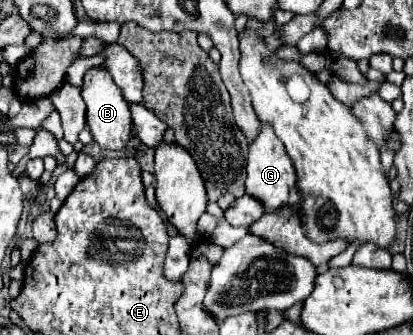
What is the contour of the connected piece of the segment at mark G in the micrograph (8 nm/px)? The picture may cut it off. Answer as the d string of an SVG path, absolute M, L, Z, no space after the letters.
M261 123L261 131L259 135L249 143L249 155L247 155L247 193L261 199L261 203L265 205L265 211L283 207L283 205L291 205L295 209L299 209L301 197L297 193L297 179L295 179L295 169L293 163L289 159L289 155L285 155L285 147L281 147L281 141L277 139L277 135L273 133L273 127L269 127L269 123Z

